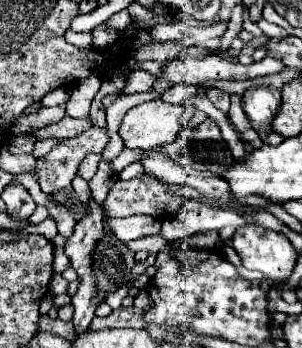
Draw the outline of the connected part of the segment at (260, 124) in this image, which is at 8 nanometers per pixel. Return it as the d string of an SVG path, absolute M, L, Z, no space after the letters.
M252 87L242 95L242 109L264 143L282 143L282 135L270 131L280 101L280 91L274 87Z

